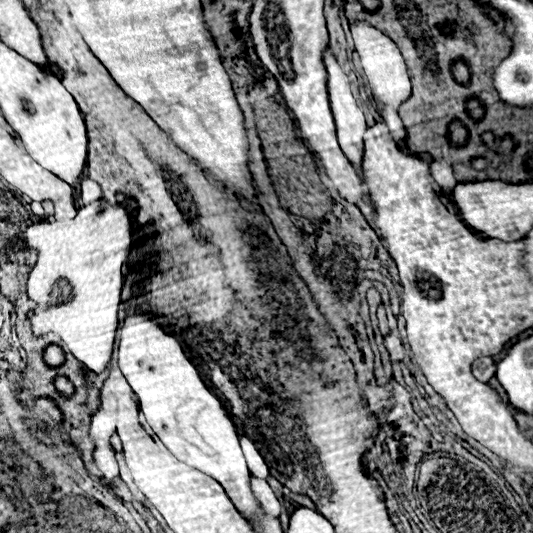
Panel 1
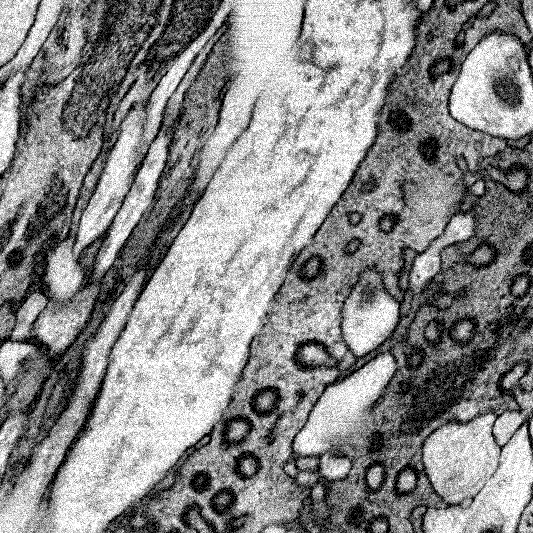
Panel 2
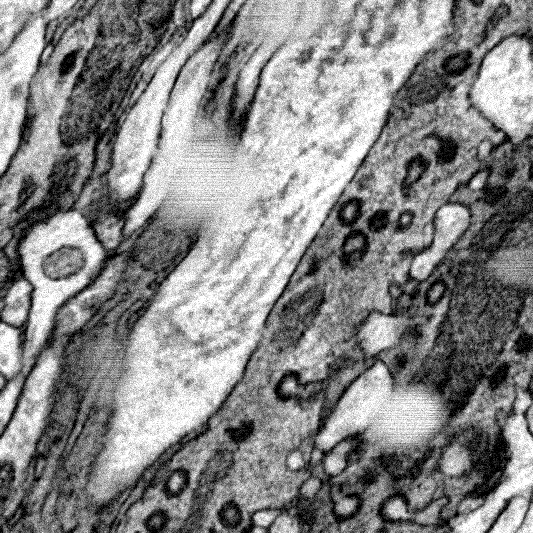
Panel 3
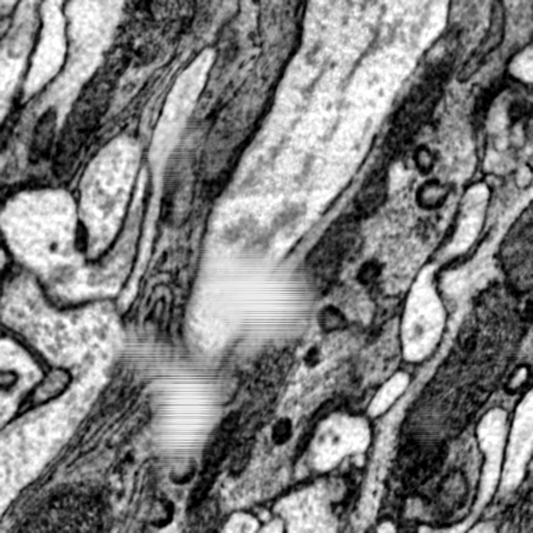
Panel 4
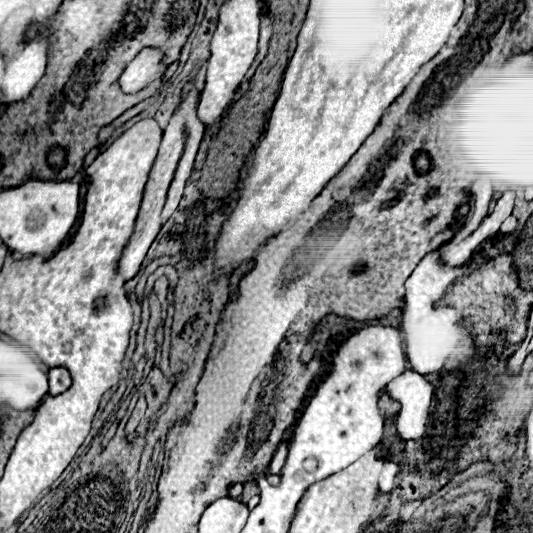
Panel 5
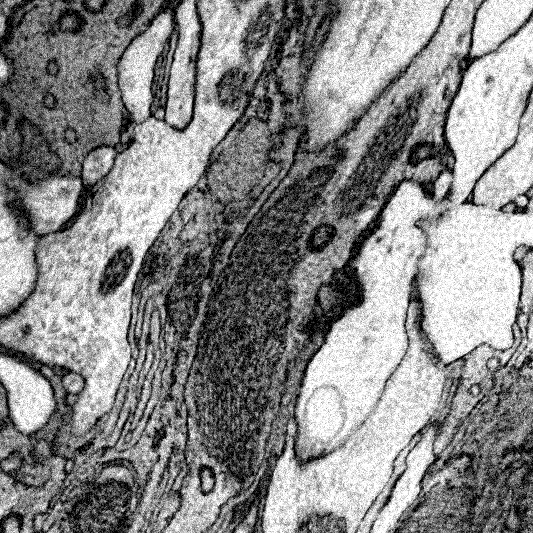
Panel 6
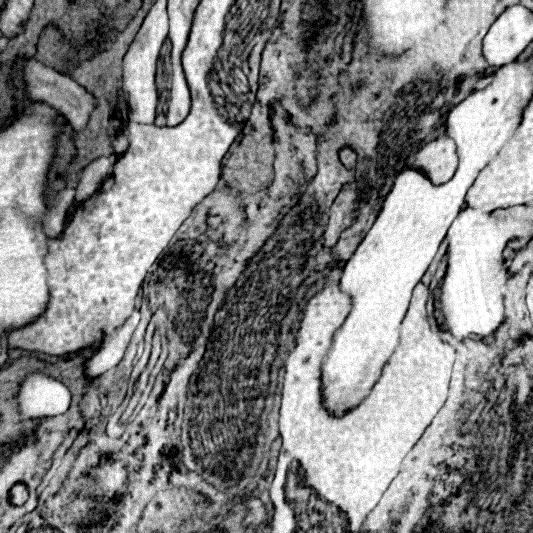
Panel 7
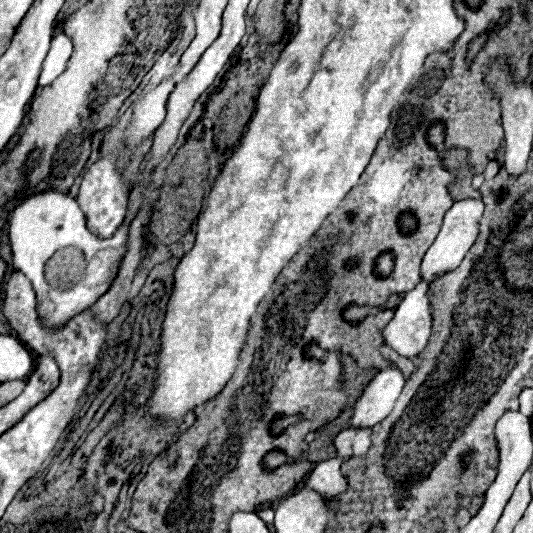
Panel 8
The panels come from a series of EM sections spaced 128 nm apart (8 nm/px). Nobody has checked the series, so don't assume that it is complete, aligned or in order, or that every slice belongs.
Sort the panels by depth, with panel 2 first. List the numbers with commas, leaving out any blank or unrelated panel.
2, 3, 8, 4, 5, 1, 6, 7

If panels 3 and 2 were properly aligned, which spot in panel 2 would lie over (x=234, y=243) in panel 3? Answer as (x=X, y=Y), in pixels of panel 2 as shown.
(x=222, y=241)

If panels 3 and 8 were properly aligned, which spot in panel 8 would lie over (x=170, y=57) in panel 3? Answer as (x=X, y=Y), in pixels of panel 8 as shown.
(x=170, y=62)

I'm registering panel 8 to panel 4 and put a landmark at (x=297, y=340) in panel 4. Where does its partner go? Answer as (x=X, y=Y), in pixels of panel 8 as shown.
(x=296, y=332)

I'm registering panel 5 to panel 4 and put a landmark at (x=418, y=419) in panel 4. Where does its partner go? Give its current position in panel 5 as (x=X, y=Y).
(x=426, y=425)

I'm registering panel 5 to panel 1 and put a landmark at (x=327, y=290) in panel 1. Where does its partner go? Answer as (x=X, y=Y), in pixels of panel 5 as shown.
(x=207, y=283)

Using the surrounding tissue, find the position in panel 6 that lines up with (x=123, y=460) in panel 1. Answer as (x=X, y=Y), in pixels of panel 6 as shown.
(x=403, y=452)

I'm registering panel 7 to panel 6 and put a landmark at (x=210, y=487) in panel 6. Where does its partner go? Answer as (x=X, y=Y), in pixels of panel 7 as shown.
(x=195, y=496)

